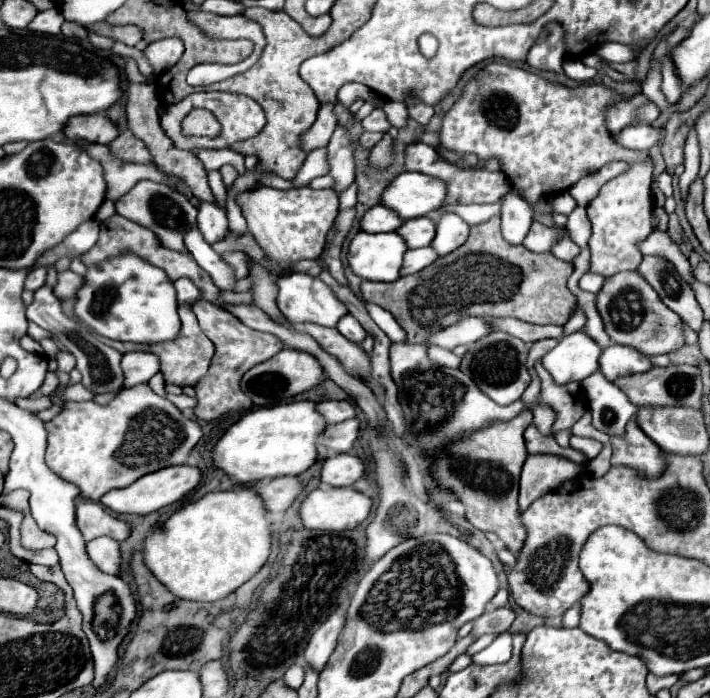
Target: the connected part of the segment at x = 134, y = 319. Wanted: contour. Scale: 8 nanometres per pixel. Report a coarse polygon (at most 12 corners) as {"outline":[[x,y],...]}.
{"outline":[[122,253],[88,267],[74,313],[98,335],[180,333],[166,273]]}

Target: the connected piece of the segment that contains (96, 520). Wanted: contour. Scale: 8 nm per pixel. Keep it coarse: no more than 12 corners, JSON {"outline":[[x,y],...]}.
{"outline":[[80,501],[76,525],[84,541],[124,541],[130,527],[100,503]]}

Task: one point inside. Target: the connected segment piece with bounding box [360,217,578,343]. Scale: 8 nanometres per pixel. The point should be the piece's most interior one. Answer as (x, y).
(487, 276)

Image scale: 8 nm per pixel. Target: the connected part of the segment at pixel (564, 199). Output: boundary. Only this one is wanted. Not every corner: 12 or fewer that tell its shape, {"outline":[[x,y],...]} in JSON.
{"outline":[[568,191],[552,199],[552,213],[570,215],[576,201]]}

